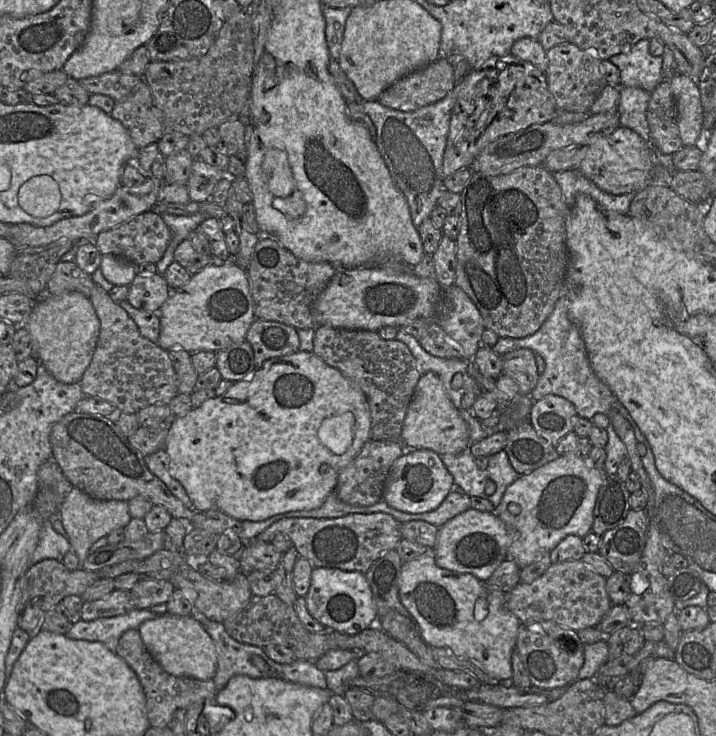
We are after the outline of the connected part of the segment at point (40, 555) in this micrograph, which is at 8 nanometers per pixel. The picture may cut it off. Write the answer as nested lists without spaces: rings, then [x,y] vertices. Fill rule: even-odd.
[[[50,519],[43,522],[39,542],[32,555],[30,564],[33,565],[44,559],[63,560],[65,554],[71,550],[69,540],[58,533],[53,527]]]

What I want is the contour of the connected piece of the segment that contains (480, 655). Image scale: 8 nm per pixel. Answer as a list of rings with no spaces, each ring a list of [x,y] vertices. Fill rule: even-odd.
[[[432,552],[404,562],[399,597],[416,622],[425,643],[447,648],[458,657],[475,660],[500,683],[511,682],[511,655],[516,649],[520,620],[505,607],[505,593],[470,573],[440,568]],[[484,598],[488,613],[483,620],[474,616],[477,599]]]

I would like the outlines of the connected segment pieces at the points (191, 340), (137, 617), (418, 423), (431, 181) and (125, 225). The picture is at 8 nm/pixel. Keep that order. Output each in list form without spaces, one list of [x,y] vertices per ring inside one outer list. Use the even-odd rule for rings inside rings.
[[[215,261],[207,265],[180,288],[172,290],[169,298],[159,309],[160,335],[157,345],[166,350],[182,348],[189,353],[198,351],[217,352],[246,340],[246,334],[255,320],[254,303],[250,293],[248,275],[235,262]]]
[[[133,609],[126,614],[99,618],[92,621],[80,620],[65,634],[71,639],[99,641],[110,651],[116,652],[121,635],[129,629],[138,629],[146,621],[158,615],[149,609]]]
[[[432,371],[422,374],[414,390],[404,419],[400,442],[406,447],[406,449],[430,449],[439,455],[458,455],[469,450],[469,439],[470,432],[468,424],[463,419],[461,411],[452,403],[452,400],[445,390],[439,376]]]
[[[456,82],[455,87],[441,100],[410,112],[388,108],[378,101],[361,100],[363,112],[370,117],[376,129],[375,144],[394,184],[406,198],[416,229],[430,217],[445,189],[442,162],[451,113],[460,94],[460,83]]]
[[[145,212],[131,217],[127,221],[100,232],[94,240],[101,255],[113,255],[125,259],[135,265],[156,264],[164,255],[171,232],[162,217],[153,212]]]

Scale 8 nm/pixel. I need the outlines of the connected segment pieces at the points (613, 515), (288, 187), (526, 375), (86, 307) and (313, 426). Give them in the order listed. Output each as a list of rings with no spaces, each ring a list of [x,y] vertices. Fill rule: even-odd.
[[[616,474],[607,475],[597,495],[591,531],[601,536],[618,526],[630,510],[630,494]]]
[[[270,149],[263,160],[266,183],[273,196],[286,198],[295,191],[295,181],[288,156],[279,149]]]
[[[519,348],[502,356],[501,374],[517,383],[520,394],[530,394],[539,379],[535,354],[531,349]]]
[[[80,292],[48,295],[38,301],[27,320],[21,325],[32,339],[32,357],[41,362],[59,382],[80,382],[89,366],[100,333],[100,321],[89,299]]]
[[[313,351],[273,357],[249,378],[234,382],[223,395],[205,401],[169,425],[169,472],[185,488],[199,511],[219,511],[239,521],[263,521],[274,515],[311,510],[335,491],[339,470],[371,439],[371,414],[361,388]]]

